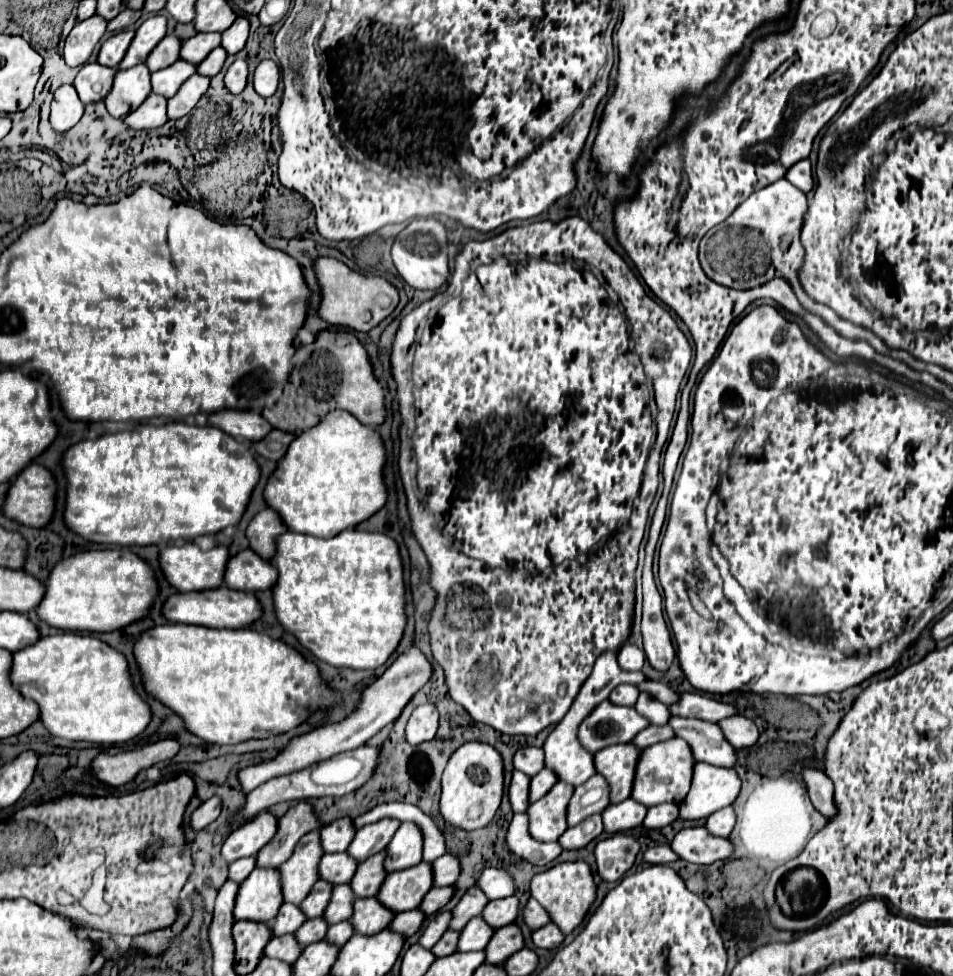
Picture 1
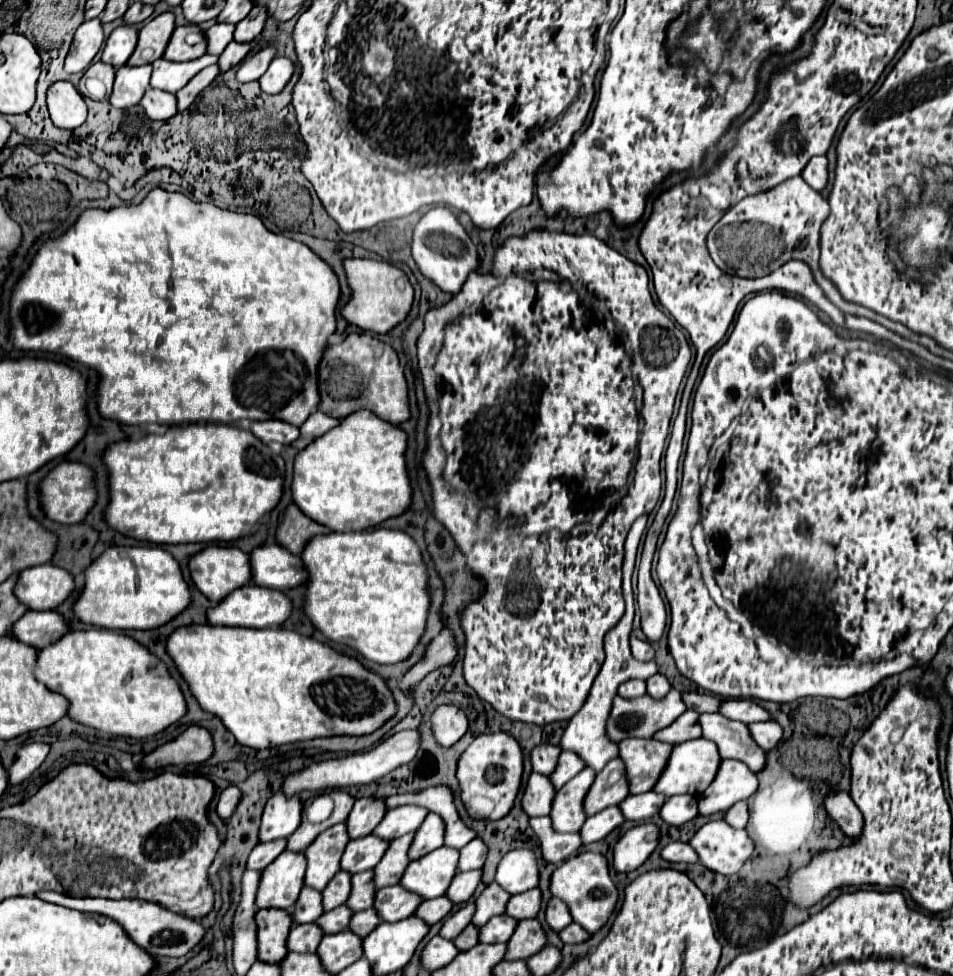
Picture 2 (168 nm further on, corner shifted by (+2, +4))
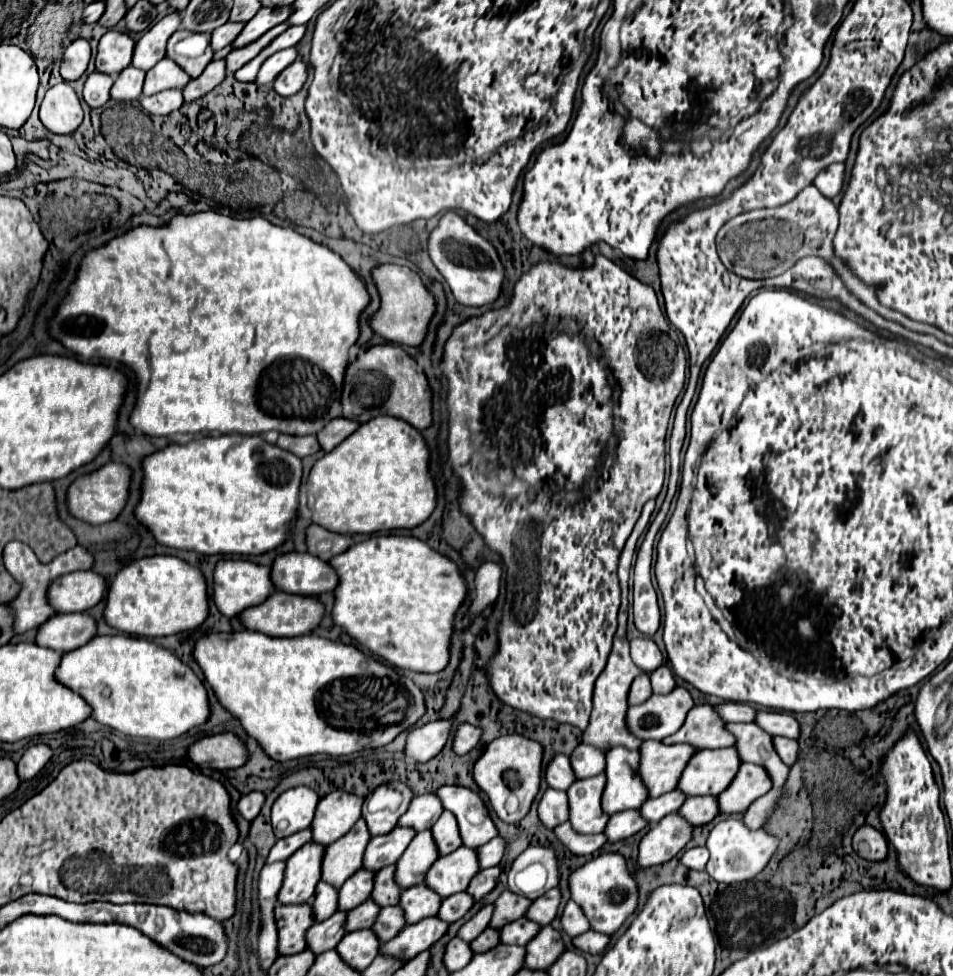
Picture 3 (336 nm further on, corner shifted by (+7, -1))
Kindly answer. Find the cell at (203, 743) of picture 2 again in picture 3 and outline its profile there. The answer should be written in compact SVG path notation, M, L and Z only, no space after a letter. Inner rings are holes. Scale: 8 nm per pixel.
M233 733L203 737L189 747L189 759L199 769L229 771L243 767L249 759L247 745Z

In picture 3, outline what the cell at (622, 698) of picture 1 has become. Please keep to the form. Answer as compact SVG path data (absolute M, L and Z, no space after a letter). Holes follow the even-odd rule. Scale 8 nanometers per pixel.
M639 675L633 685L631 685L631 691L629 691L629 705L639 705L643 701L647 701L649 697L653 695L651 691L651 679L649 675Z

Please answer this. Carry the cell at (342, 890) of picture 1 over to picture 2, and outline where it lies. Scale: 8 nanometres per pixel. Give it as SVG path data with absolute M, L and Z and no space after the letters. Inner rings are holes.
M372 870L354 874L352 876L352 892L350 892L350 898L346 900L346 906L352 912L360 912L364 908L370 908L374 892L376 892L376 888L372 886Z

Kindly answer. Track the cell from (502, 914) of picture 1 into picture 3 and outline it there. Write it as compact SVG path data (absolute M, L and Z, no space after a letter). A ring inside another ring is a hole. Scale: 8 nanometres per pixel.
M555 887L555 889L547 891L543 897L533 901L533 905L527 911L527 917L545 927L557 917L559 903L561 903L561 891L559 891L559 887Z

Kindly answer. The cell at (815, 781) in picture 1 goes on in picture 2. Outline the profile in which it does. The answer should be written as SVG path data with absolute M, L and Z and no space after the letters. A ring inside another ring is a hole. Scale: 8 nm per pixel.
M832 790L824 796L824 810L844 830L846 836L856 836L862 830L862 814L850 802L848 792Z

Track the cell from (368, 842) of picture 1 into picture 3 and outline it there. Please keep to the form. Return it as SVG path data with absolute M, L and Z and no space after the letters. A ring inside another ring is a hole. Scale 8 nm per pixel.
M435 793L417 795L407 813L399 819L399 827L413 827L415 831L421 831L421 827L433 827L433 823L441 817L445 809L441 807L441 799L437 799Z

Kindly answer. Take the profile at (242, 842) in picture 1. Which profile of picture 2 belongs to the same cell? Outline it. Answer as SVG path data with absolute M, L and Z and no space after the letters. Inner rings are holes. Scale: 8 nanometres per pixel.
M276 792L264 806L262 824L258 828L258 842L270 842L278 838L288 838L300 824L302 802L298 796L286 798Z

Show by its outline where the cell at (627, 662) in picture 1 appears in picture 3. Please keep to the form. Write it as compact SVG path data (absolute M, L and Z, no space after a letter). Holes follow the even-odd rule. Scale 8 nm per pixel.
M639 637L631 641L631 657L633 657L633 663L647 673L653 673L663 663L663 655L659 647L649 637Z

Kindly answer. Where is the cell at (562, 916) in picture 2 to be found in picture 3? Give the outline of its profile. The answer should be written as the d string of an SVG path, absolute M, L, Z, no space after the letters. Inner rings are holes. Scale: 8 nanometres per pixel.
M569 901L565 911L563 911L563 917L561 917L561 923L563 923L563 929L567 935L571 937L577 937L585 931L589 931L589 921L585 919L585 913L581 911L581 907L575 903L575 901Z

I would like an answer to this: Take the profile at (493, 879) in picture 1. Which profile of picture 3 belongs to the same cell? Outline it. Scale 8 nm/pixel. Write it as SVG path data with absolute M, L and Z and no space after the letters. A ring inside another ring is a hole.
M529 847L527 851L523 851L523 853L515 859L515 863L513 863L513 867L511 867L511 873L509 873L509 889L511 889L511 891L517 893L517 887L515 887L515 883L513 883L513 877L515 877L521 869L529 867L531 863L541 863L541 865L545 865L545 869L549 871L549 879L547 879L545 891L549 891L549 889L553 889L553 887L559 885L559 865L557 865L557 855L555 855L555 851L549 849L549 847Z

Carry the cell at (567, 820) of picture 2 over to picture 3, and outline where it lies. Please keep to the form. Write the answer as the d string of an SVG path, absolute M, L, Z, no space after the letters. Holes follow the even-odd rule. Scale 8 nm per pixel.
M605 773L579 779L569 787L569 821L575 831L603 833L609 815L601 809L601 795L605 789Z

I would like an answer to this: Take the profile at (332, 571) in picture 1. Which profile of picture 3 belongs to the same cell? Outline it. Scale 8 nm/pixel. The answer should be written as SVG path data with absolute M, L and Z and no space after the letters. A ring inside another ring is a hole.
M375 535L367 541L355 543L349 551L333 557L329 563L339 575L339 585L333 593L333 621L337 625L391 667L421 673L439 673L447 667L451 633L455 631L455 613L467 599L469 591L467 581L453 559L441 555L415 537Z

